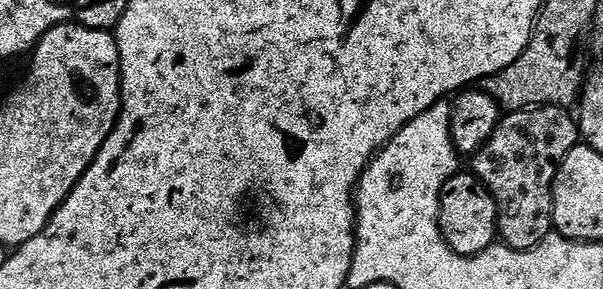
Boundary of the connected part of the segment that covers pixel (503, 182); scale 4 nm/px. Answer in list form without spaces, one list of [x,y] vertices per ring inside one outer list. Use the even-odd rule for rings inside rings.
[[[544,104],[538,108],[508,111],[493,130],[489,142],[473,157],[473,175],[493,194],[499,215],[498,239],[508,248],[530,252],[552,235],[553,182],[565,154],[580,143],[574,115],[562,108]]]

